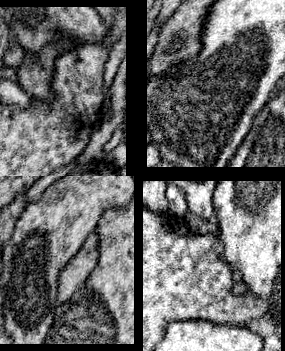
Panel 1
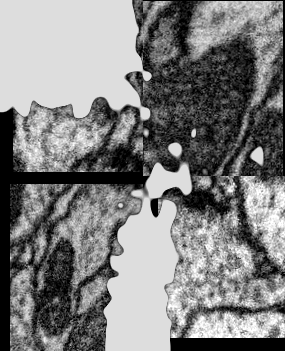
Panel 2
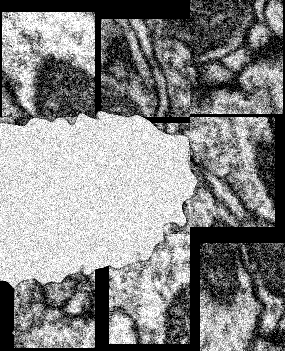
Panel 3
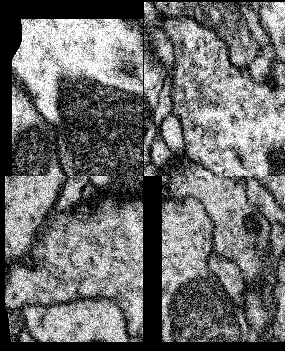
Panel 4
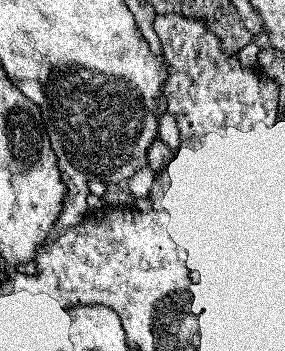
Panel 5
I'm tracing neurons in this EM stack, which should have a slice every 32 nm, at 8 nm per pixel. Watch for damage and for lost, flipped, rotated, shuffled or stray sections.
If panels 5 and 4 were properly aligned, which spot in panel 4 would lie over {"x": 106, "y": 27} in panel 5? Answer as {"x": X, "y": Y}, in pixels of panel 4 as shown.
{"x": 111, "y": 45}

